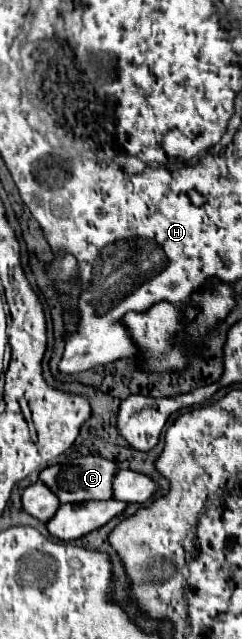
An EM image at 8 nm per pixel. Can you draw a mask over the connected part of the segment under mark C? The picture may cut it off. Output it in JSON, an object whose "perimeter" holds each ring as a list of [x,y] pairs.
{"perimeter":[[[87,455],[63,465],[51,465],[41,471],[39,479],[49,485],[59,497],[61,503],[81,503],[91,499],[111,499],[113,497],[113,477],[117,473],[117,463],[101,455]]]}

